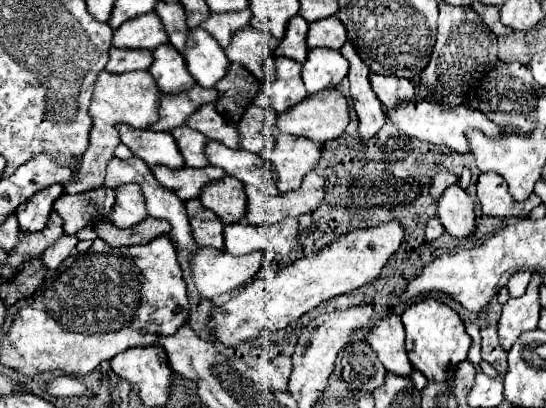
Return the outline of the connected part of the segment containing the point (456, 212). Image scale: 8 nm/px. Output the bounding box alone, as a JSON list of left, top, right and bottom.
[438,185,476,237]

